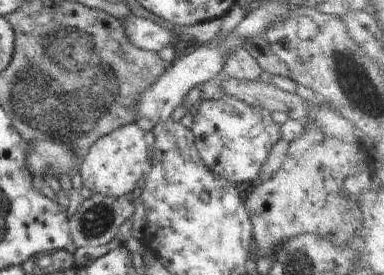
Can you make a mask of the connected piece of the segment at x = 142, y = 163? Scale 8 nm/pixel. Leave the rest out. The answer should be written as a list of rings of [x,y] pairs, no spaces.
[[[134,123],[124,125],[100,137],[81,161],[80,177],[84,188],[93,195],[121,197],[140,189],[140,179],[147,171],[150,147],[145,143],[145,132]]]

